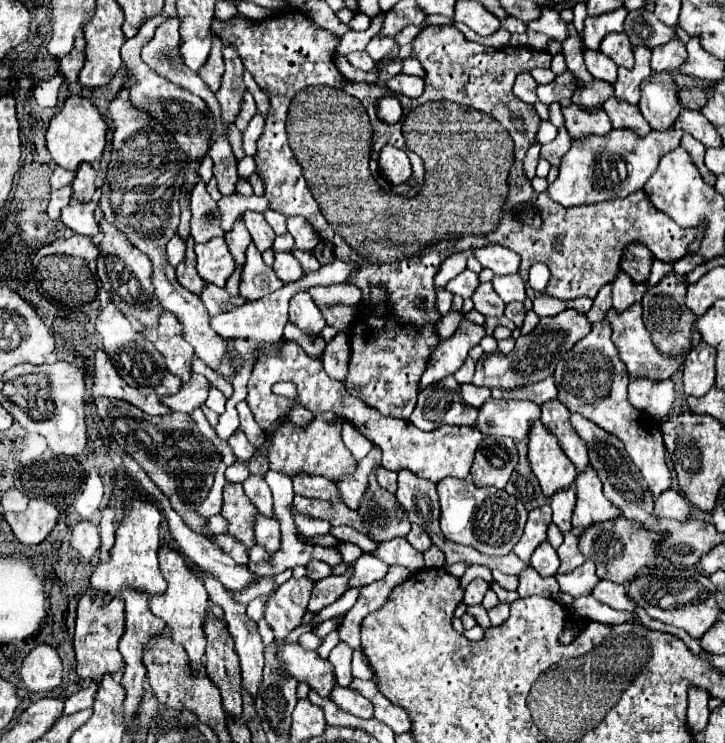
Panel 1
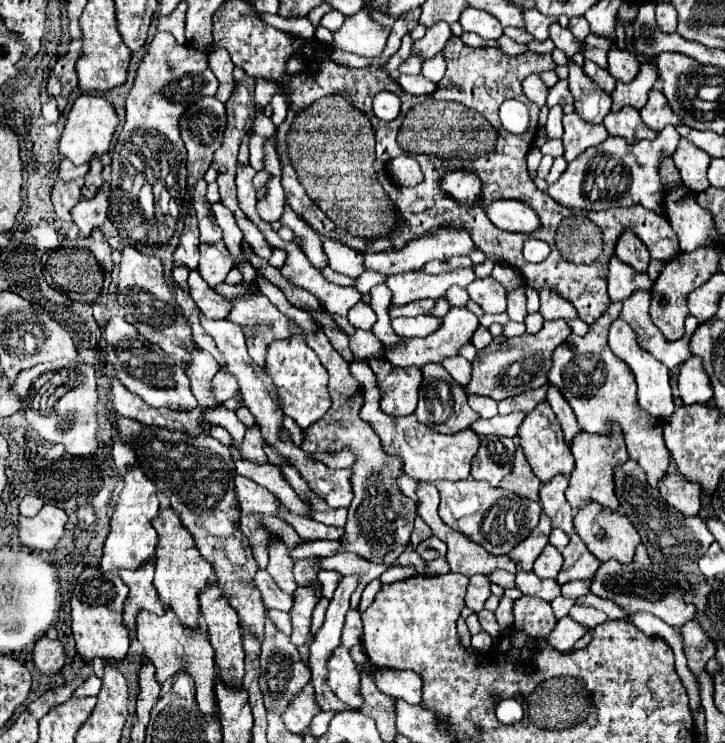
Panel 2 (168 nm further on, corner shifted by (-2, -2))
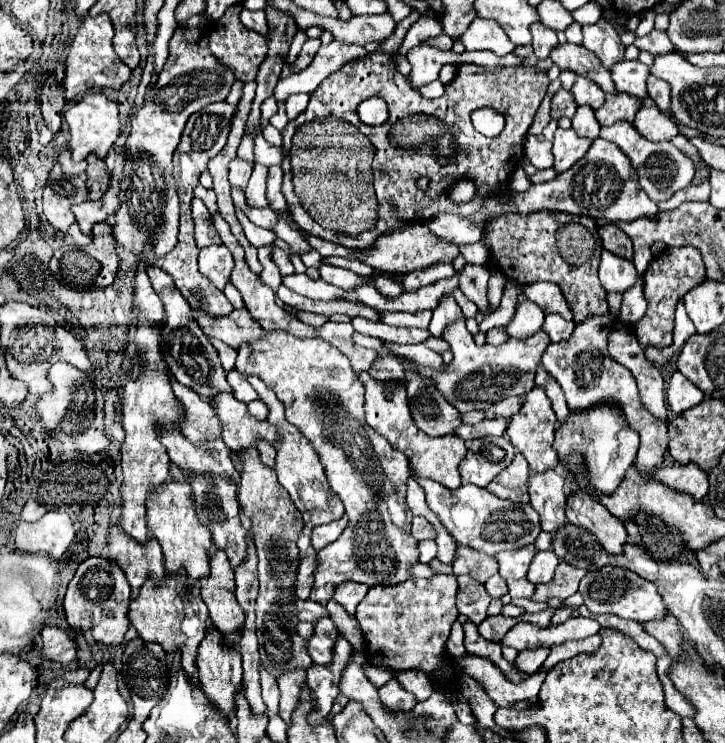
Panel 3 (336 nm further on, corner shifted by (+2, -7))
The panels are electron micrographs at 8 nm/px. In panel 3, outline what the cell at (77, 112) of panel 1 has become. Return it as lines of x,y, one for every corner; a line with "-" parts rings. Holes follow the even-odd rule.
99,92
85,94
83,100
79,100
73,108
67,110
65,118
67,118
67,124
69,124
69,132
71,132
69,148
71,148
71,154
73,154
75,162
85,160
91,152
97,154
99,158
105,158
107,152
111,150
111,146
115,144
115,140
121,134
121,122
119,122
117,104
107,100
107,96
99,94

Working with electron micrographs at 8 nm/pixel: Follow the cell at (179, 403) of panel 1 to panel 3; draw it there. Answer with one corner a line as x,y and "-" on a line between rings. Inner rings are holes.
231,370
229,374
227,374
227,380
229,380
229,384
233,386
233,396
237,398
237,400
241,400
241,402
251,402
251,400
257,400
257,392
251,388
251,384
245,380
245,376
243,374
239,374
237,370

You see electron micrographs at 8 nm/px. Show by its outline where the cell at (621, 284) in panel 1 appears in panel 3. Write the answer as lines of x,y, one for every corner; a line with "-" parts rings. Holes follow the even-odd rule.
603,250
599,262
599,280
607,292
625,292
635,284
637,278
639,274
635,272
633,262

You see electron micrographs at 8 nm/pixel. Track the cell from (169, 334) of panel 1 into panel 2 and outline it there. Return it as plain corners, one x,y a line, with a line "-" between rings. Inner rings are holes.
195,347
195,351
189,351
189,363
185,367
185,373
191,381
191,391
199,401
199,407
217,407
219,403
211,395
211,379
219,371
219,363
213,359
211,353

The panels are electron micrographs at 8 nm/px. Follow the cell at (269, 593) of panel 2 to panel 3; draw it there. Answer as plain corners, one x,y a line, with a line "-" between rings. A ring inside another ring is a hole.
295,600
295,604
299,606
299,620
301,622
315,622
315,620
329,616
327,608
323,604
315,604
313,600

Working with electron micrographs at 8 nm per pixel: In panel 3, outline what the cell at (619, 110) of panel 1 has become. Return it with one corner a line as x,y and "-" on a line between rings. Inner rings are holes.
619,120
615,122
613,126
607,126
607,128
601,128
601,138
617,144
623,154
631,160
633,168
637,170
639,174
639,186
647,192
647,196
655,202
665,202
669,200
677,190
683,190
687,188
687,184
691,184
693,180
693,174
695,174
695,168
693,168
693,162
681,152
677,150
671,142
649,142
645,140
631,122
625,122
625,120

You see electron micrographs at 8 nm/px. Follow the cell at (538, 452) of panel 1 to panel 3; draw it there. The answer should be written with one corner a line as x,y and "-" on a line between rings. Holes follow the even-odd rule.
533,386
531,392
527,392
523,396
523,408
511,416
509,424
507,424
507,438
509,442
521,450
521,454
527,458
529,462
529,468
531,472
545,472
549,468
555,468
559,464
559,458
557,458
557,452
553,448
553,434
555,434
555,412
551,408
551,402
549,398
545,396
543,388
539,386

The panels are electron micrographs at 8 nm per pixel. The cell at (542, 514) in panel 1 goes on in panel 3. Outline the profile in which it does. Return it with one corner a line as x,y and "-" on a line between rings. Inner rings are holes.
525,546
519,550
507,550
507,552
499,552
495,558
499,562
499,574
501,578
509,580
509,578
525,578
529,564
535,556
535,546

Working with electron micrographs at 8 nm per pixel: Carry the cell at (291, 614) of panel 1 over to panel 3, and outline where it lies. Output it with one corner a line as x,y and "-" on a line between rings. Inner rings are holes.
325,618
315,622
315,634
309,638
309,654
315,664
331,664
331,648
335,646
337,626

